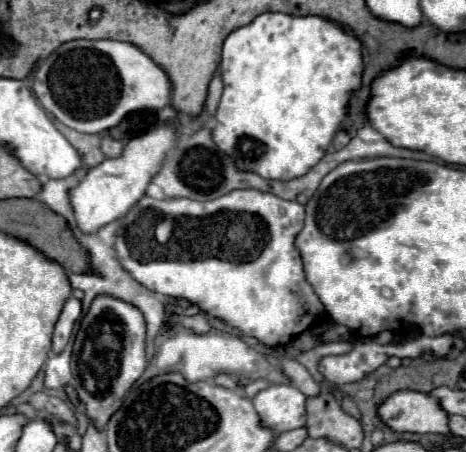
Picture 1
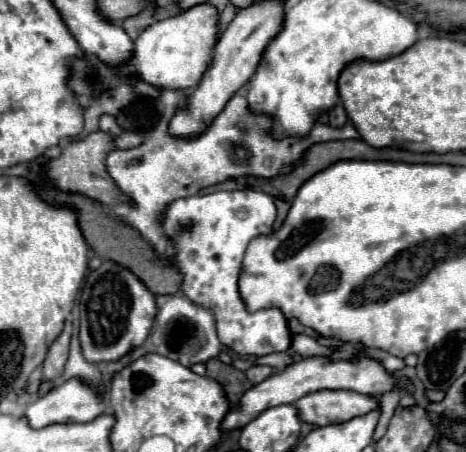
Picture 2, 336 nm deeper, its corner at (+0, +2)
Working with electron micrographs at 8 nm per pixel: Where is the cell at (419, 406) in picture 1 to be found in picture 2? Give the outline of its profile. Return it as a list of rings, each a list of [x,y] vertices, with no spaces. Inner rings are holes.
[[[319,390],[295,402],[299,420],[313,426],[347,422],[355,416],[363,416],[375,410],[377,404],[379,402],[375,398],[347,390]]]

